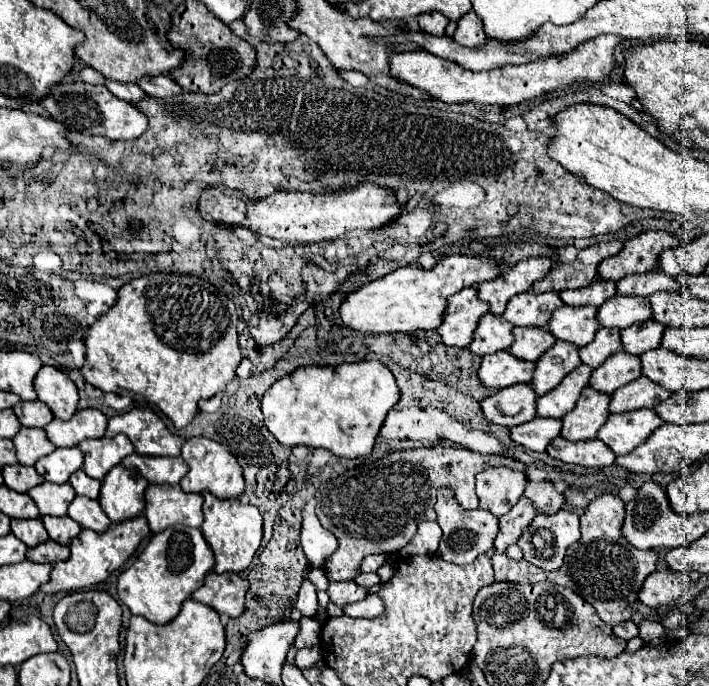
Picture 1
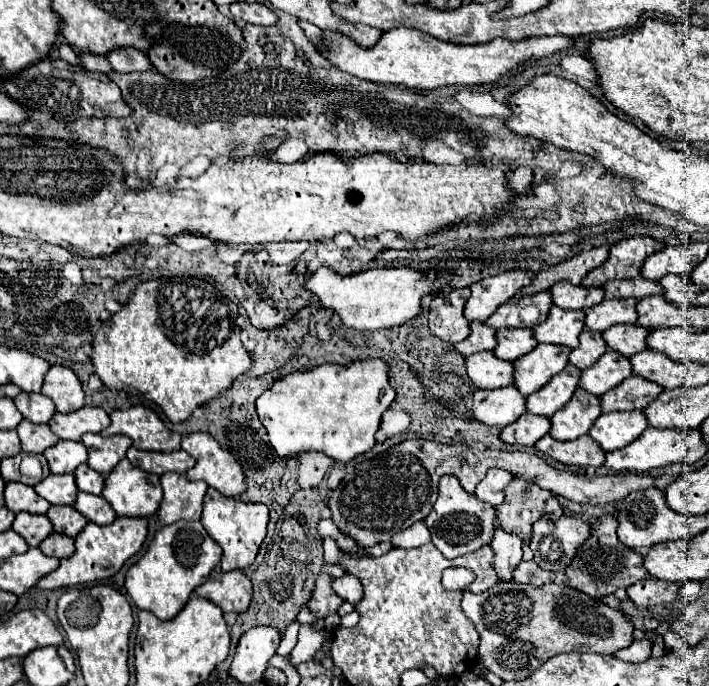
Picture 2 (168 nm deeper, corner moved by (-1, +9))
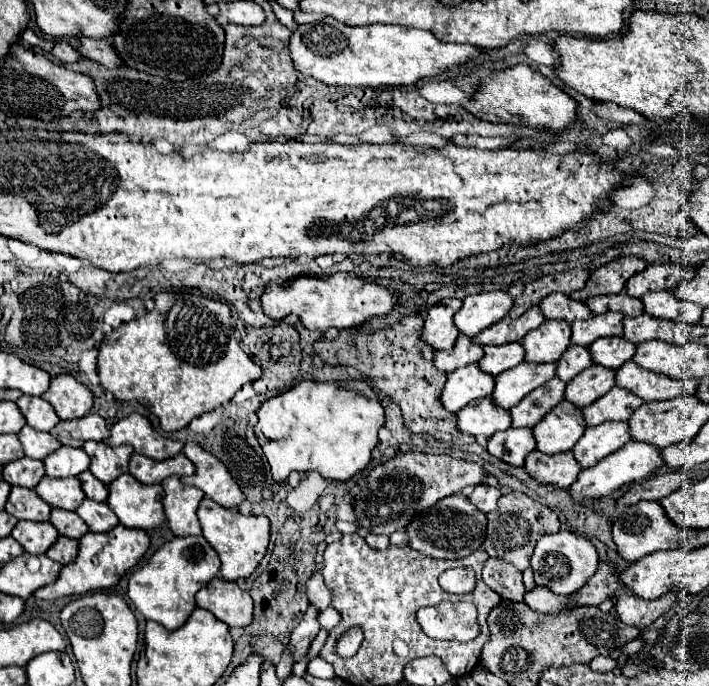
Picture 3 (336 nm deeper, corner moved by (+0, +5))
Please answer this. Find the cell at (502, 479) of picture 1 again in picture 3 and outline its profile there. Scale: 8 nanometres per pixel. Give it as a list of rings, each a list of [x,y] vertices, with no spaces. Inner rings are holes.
[[[476,485],[472,495],[470,495],[470,501],[482,511],[482,513],[490,513],[494,511],[498,505],[498,499],[500,499],[500,489],[498,487],[490,487],[490,485]]]

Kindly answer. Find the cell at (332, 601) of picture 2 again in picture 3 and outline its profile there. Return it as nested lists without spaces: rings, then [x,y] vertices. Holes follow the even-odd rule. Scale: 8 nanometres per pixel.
[[[314,605],[308,607],[308,611],[304,613],[302,621],[298,623],[298,627],[294,629],[294,633],[290,635],[290,643],[288,643],[288,651],[292,651],[294,661],[298,661],[306,649],[310,647],[310,643],[314,641],[314,637],[320,631],[320,623],[318,623],[318,609]]]

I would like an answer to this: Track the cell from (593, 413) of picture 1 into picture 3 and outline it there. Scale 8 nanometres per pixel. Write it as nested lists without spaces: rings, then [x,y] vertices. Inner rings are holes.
[[[570,401],[558,403],[546,419],[534,427],[536,449],[542,453],[562,453],[572,449],[586,431],[582,409]]]

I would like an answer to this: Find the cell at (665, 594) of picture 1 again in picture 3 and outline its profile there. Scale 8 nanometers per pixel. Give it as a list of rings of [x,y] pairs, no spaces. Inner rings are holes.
[[[622,593],[616,601],[616,611],[618,617],[624,623],[630,623],[634,627],[648,627],[652,621],[656,621],[660,615],[664,615],[672,605],[676,603],[676,595],[660,595],[658,599],[642,599],[632,593]]]

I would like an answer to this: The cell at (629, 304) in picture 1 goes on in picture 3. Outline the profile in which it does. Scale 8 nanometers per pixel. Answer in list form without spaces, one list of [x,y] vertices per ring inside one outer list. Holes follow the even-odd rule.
[[[602,313],[602,315],[594,315],[586,321],[574,321],[572,323],[572,343],[574,345],[592,345],[598,337],[620,337],[622,335],[622,313]]]

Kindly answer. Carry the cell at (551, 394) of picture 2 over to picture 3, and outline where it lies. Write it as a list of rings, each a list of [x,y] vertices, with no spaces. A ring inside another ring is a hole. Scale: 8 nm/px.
[[[558,377],[546,381],[542,387],[526,395],[516,407],[510,409],[514,427],[534,427],[552,407],[564,401],[566,383]]]

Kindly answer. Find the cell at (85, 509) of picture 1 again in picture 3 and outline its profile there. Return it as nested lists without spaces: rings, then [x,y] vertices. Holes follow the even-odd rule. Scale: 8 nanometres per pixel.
[[[84,499],[82,505],[76,509],[76,513],[84,519],[84,523],[92,533],[106,533],[118,525],[118,517],[106,503]]]

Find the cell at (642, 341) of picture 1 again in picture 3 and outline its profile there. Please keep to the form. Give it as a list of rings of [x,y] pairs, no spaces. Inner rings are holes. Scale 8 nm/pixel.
[[[614,337],[614,339],[596,339],[590,345],[590,353],[594,363],[610,367],[610,369],[618,369],[622,367],[622,363],[630,361],[634,357],[636,345],[622,339],[622,337]]]

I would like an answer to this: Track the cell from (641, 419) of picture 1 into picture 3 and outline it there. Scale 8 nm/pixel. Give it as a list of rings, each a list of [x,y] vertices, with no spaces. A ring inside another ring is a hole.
[[[606,421],[596,427],[588,427],[580,437],[578,445],[574,447],[576,461],[588,469],[608,457],[610,453],[618,451],[630,441],[630,427],[622,421]]]

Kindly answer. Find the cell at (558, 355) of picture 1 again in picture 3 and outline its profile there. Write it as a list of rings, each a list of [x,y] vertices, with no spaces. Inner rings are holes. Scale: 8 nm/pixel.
[[[522,361],[514,369],[508,369],[502,375],[496,375],[496,387],[494,387],[492,399],[496,405],[510,409],[554,375],[556,375],[556,363]]]

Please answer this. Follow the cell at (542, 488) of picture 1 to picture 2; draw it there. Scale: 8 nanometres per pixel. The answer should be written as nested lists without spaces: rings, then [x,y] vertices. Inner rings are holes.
[[[515,477],[505,487],[505,501],[497,507],[497,525],[511,535],[519,535],[523,543],[531,541],[531,527],[537,519],[559,519],[563,515],[557,497],[525,479]]]

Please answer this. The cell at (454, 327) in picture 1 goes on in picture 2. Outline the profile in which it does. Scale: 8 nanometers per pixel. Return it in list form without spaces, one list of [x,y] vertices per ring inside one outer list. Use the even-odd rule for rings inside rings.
[[[451,289],[449,293],[441,293],[431,301],[431,311],[429,311],[429,329],[435,337],[447,341],[447,343],[459,343],[467,339],[469,335],[469,321],[463,317],[463,307],[465,301],[469,299],[469,289]]]

